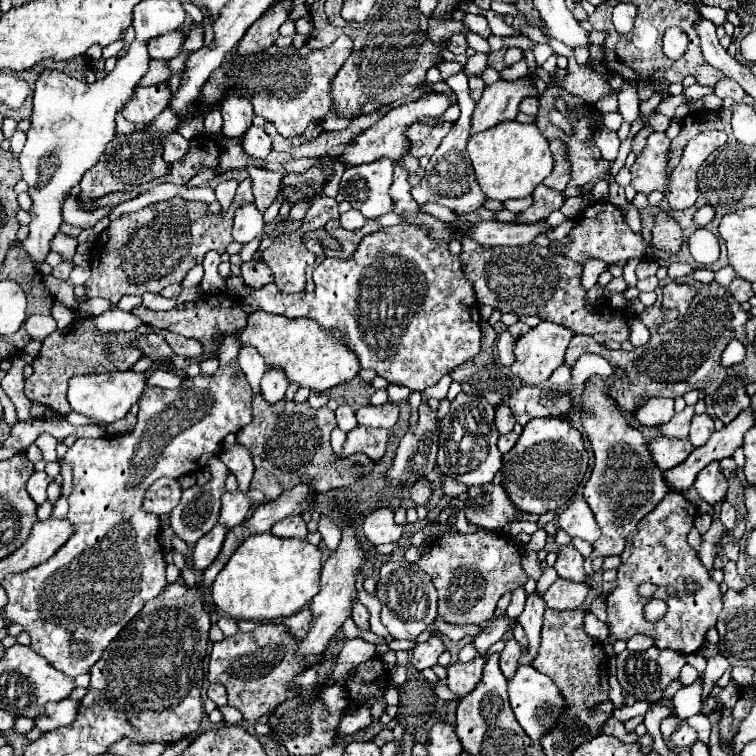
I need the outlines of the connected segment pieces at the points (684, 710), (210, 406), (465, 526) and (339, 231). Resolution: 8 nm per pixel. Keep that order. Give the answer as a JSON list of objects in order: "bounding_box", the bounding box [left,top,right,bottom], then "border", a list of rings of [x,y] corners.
[{"bounding_box":[674,673,704,720],"border":[[[704,673],[699,674],[699,678],[690,686],[685,686],[678,690],[674,697],[674,714],[682,720],[699,713],[701,707],[701,694],[703,688]]]},{"bounding_box":[2,360,252,676],"border":[[[238,360],[226,364],[224,368],[218,368],[214,374],[198,374],[194,378],[186,378],[182,380],[182,384],[186,384],[186,388],[174,388],[174,390],[166,390],[166,388],[160,388],[160,386],[146,386],[144,394],[140,396],[138,404],[140,404],[140,412],[138,412],[138,424],[136,428],[130,432],[130,434],[118,434],[118,436],[112,436],[112,438],[80,438],[74,442],[74,446],[68,448],[68,454],[64,456],[64,460],[68,460],[74,468],[74,480],[72,480],[72,492],[68,496],[68,504],[70,504],[70,510],[68,510],[68,520],[76,526],[76,532],[72,534],[72,538],[44,564],[40,566],[34,566],[22,574],[12,574],[12,576],[6,576],[4,582],[2,582],[2,588],[8,592],[8,606],[2,610],[4,616],[10,620],[10,622],[16,622],[16,624],[22,624],[24,630],[30,634],[32,638],[32,650],[36,650],[40,656],[44,656],[56,670],[64,672],[66,676],[78,676],[78,674],[88,674],[90,668],[100,660],[100,654],[108,648],[108,644],[112,642],[112,638],[116,638],[116,634],[120,634],[120,630],[124,630],[124,626],[144,608],[144,604],[152,598],[156,598],[166,586],[166,576],[164,576],[164,570],[166,570],[166,562],[162,558],[162,548],[158,544],[158,528],[160,528],[160,518],[156,514],[148,514],[142,510],[142,500],[144,500],[144,492],[148,490],[148,486],[162,478],[162,476],[184,476],[184,474],[192,474],[192,472],[198,472],[206,466],[206,462],[212,458],[212,456],[218,456],[220,450],[222,450],[222,442],[228,434],[232,432],[238,432],[240,428],[244,428],[246,424],[252,422],[252,388],[250,384],[246,382],[244,378],[244,372],[240,370],[240,364]]]},{"bounding_box":[456,502,481,534],"border":[[[461,502],[460,506],[458,507],[459,510],[456,518],[456,527],[458,528],[459,532],[463,534],[477,532],[481,527],[468,524],[468,522],[465,520],[465,516],[463,515],[463,505],[465,505],[465,503]]]},{"bounding_box":[326,220,378,258],"border":[[[332,220],[332,222],[328,222],[326,224],[326,230],[342,244],[342,252],[332,252],[332,254],[328,254],[328,256],[336,256],[336,258],[348,258],[348,256],[352,256],[354,252],[356,252],[356,248],[358,248],[358,244],[360,244],[360,240],[362,240],[362,236],[364,234],[372,234],[372,232],[376,232],[378,230],[378,226],[376,226],[376,222],[372,222],[374,226],[372,226],[372,230],[368,232],[368,230],[358,230],[358,232],[348,232],[348,230],[344,230],[342,226],[340,226],[340,222],[338,220]]]}]

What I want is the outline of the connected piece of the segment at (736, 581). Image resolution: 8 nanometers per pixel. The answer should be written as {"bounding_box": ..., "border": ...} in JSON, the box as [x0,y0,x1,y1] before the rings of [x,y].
{"bounding_box":[724,562,746,590],"border":[[[726,562],[724,566],[724,582],[728,584],[728,588],[732,590],[744,590],[746,582],[742,580],[742,576],[736,572],[736,562]]]}

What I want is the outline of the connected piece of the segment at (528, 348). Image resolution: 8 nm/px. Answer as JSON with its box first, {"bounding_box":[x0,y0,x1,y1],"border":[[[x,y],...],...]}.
{"bounding_box":[510,322,574,384],"border":[[[540,322],[528,334],[520,336],[514,348],[516,360],[510,370],[526,384],[542,384],[564,362],[574,330],[552,322]]]}

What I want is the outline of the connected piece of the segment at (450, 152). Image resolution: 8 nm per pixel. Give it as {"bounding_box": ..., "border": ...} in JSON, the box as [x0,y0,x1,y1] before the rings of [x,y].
{"bounding_box":[410,72,486,214],"border":[[[464,72],[452,76],[446,80],[446,84],[456,92],[458,96],[458,106],[462,110],[458,122],[454,124],[454,128],[448,132],[448,136],[442,140],[440,148],[436,150],[436,156],[430,158],[430,164],[426,168],[426,176],[422,178],[420,186],[412,188],[410,194],[412,198],[418,202],[418,204],[428,204],[428,202],[436,202],[436,204],[442,204],[458,214],[464,214],[464,212],[474,212],[478,208],[484,206],[486,202],[486,196],[484,192],[480,192],[480,186],[474,178],[474,170],[472,170],[472,164],[470,164],[470,158],[468,158],[468,152],[466,152],[466,142],[468,142],[468,130],[470,130],[470,118],[472,118],[472,112],[476,108],[476,102],[470,98],[470,92],[468,92],[468,78]]]}

